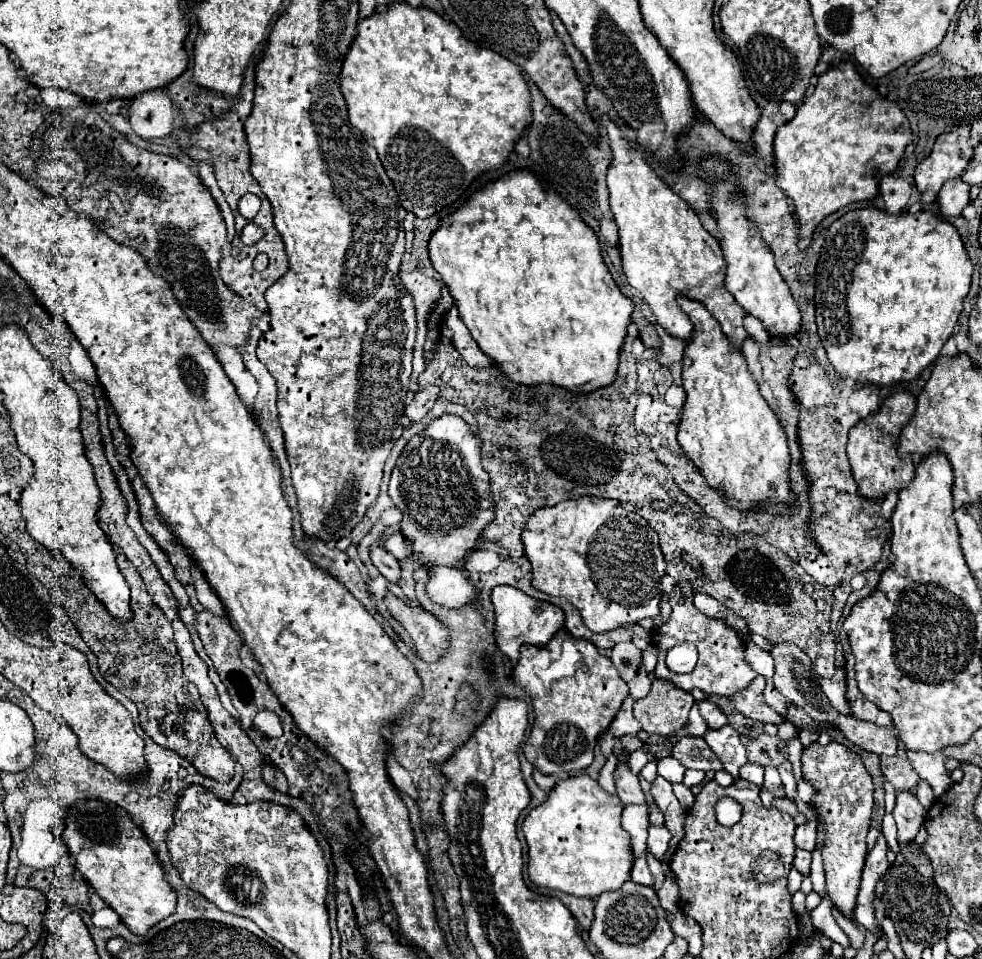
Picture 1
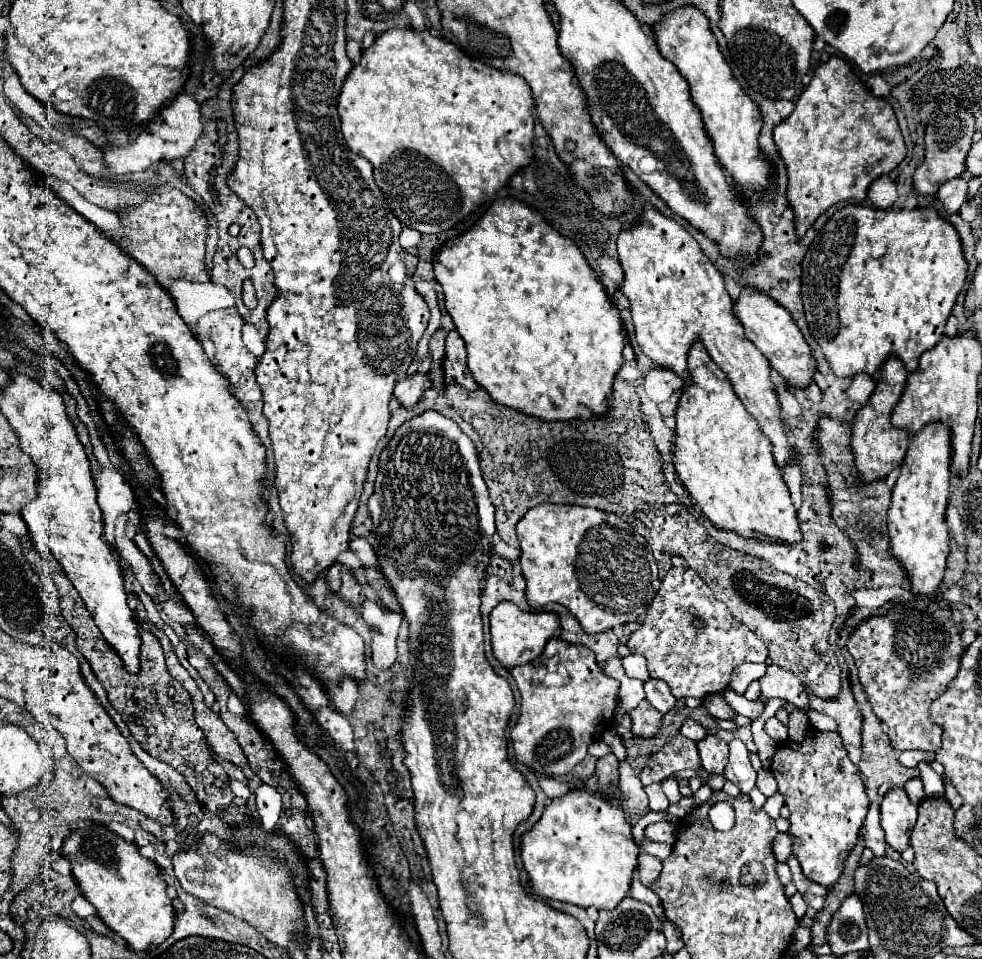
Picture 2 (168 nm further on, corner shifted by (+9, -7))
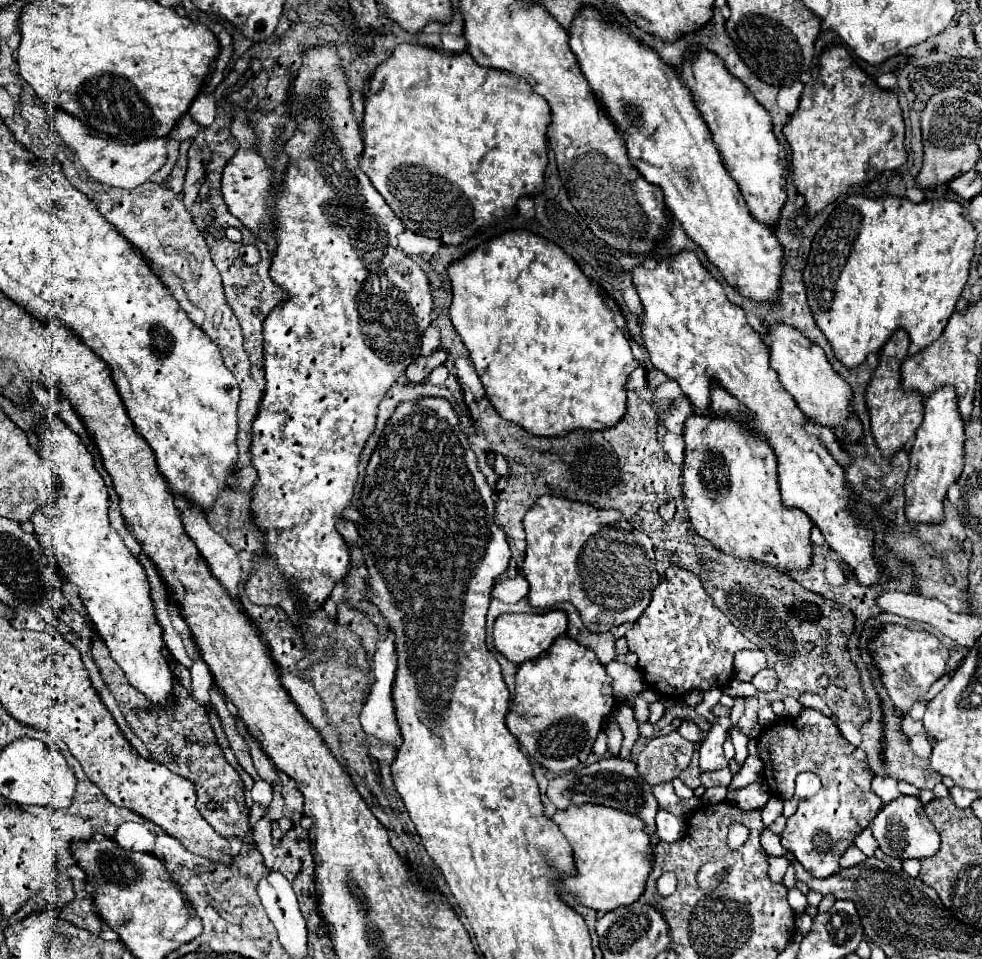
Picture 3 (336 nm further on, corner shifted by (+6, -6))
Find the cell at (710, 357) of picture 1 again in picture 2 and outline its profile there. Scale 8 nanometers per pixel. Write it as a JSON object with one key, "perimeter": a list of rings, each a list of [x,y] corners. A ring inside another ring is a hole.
{"perimeter":[[[701,342],[689,350],[691,386],[685,386],[677,406],[675,470],[687,494],[701,506],[713,526],[743,538],[765,536],[785,544],[801,542],[797,512],[789,488],[773,460],[773,444],[745,410],[725,372],[715,366]]]}

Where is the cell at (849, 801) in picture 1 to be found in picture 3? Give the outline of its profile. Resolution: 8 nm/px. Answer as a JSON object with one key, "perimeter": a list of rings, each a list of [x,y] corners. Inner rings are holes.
{"perimeter":[[[804,709],[796,719],[786,719],[786,725],[770,725],[764,729],[758,737],[758,749],[764,761],[766,783],[770,791],[784,801],[792,799],[798,773],[814,771],[822,779],[820,793],[798,803],[798,811],[788,817],[780,837],[784,849],[790,851],[812,877],[826,879],[838,873],[842,853],[882,807],[880,797],[870,789],[872,773],[866,771],[866,763],[852,757],[854,745],[842,737],[836,723],[814,709]]]}

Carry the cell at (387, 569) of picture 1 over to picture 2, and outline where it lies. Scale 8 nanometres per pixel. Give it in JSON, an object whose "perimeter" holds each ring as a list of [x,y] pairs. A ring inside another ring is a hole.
{"perimeter":[[[351,538],[349,540],[349,548],[363,562],[363,566],[375,566],[375,568],[379,568],[377,560],[375,560],[375,550],[371,548],[371,544],[365,538]]]}

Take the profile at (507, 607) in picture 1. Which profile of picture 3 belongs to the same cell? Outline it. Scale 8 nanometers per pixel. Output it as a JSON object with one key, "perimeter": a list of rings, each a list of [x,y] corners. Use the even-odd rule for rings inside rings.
{"perimeter":[[[548,611],[542,615],[536,615],[536,613],[530,613],[530,615],[504,613],[494,623],[494,645],[508,661],[520,665],[528,659],[542,655],[554,643],[556,637],[566,633],[566,625],[568,625],[568,617],[564,611]]]}

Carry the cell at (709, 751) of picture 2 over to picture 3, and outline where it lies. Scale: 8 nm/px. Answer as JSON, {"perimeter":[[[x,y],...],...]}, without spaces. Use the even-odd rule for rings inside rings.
{"perimeter":[[[718,718],[716,723],[712,723],[710,733],[702,741],[698,753],[700,753],[700,769],[702,771],[714,771],[714,769],[724,769],[728,767],[728,759],[724,757],[722,745],[726,741],[726,729],[730,729],[732,723],[730,718]]]}

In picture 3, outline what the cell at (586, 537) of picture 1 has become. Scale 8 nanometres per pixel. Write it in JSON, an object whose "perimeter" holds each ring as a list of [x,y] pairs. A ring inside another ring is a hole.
{"perimeter":[[[544,495],[536,505],[524,515],[526,531],[526,557],[524,557],[524,577],[530,583],[528,601],[532,607],[552,607],[556,603],[568,601],[582,615],[584,625],[592,633],[606,633],[622,623],[634,623],[652,599],[652,591],[660,583],[660,575],[654,567],[652,541],[644,531],[634,529],[620,511],[596,509],[578,501],[568,501],[554,495]]]}

